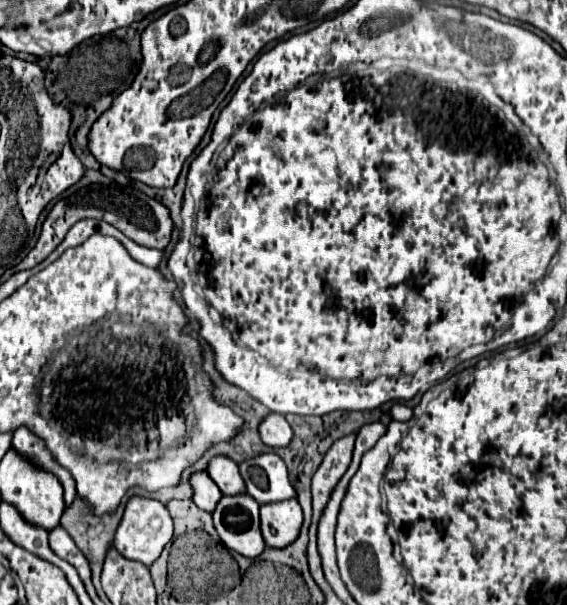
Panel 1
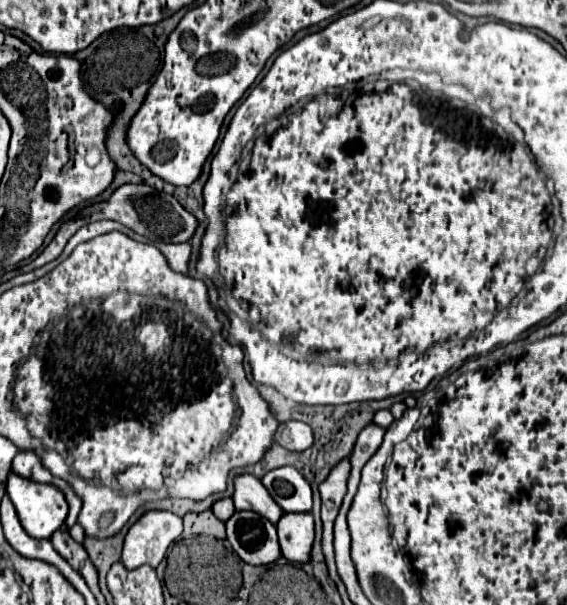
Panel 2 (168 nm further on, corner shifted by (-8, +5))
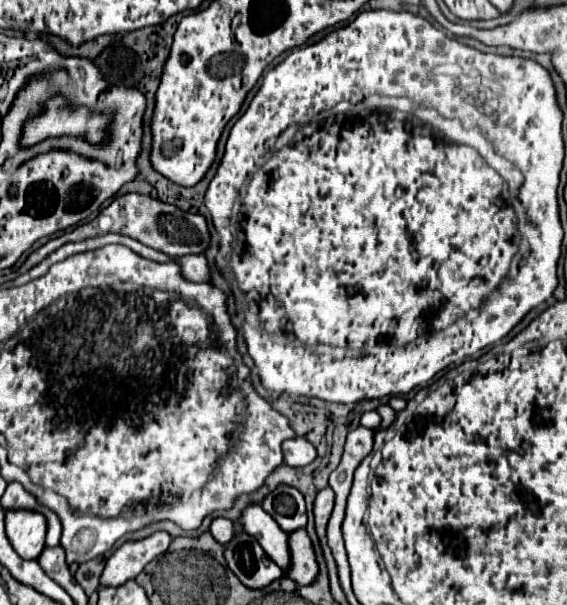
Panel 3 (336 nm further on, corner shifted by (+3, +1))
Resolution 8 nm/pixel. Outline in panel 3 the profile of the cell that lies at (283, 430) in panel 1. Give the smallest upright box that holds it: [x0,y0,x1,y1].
[282,437,316,467]

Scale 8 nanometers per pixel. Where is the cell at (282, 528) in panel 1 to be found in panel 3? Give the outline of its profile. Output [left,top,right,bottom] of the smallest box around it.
[288,529,318,585]

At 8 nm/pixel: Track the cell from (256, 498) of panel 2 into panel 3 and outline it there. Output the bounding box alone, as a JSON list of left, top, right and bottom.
[242,505,290,573]

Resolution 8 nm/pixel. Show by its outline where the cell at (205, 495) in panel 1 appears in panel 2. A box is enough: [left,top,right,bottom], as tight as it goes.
[211,497,235,521]

